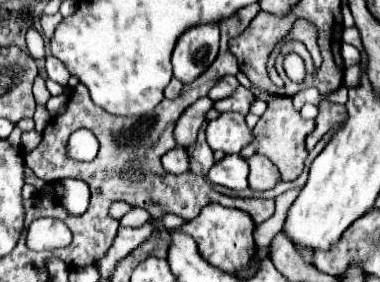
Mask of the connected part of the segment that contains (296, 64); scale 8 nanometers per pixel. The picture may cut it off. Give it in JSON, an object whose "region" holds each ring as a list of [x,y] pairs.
{"region":[[[287,54],[285,56],[285,70],[287,70],[287,76],[295,82],[301,82],[303,76],[305,76],[305,68],[303,68],[303,60],[297,56],[297,54]]]}

